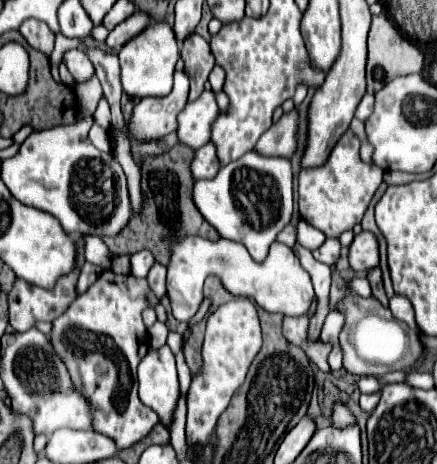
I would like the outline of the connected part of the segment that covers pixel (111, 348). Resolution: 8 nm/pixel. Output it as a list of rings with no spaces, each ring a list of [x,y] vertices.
[[[104,270],[96,278],[96,282],[52,322],[52,332],[48,336],[54,352],[60,356],[60,360],[64,360],[68,368],[72,384],[92,408],[92,430],[110,436],[118,444],[118,448],[130,448],[132,444],[140,442],[160,422],[156,412],[152,412],[138,400],[136,392],[136,366],[148,350],[148,330],[142,322],[142,310],[148,306],[154,308],[156,304],[158,298],[148,288],[146,278],[118,276],[112,270]]]

